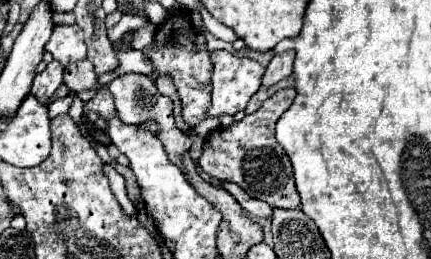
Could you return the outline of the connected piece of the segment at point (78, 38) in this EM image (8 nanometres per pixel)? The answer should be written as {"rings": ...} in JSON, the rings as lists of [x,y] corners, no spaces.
{"rings":[[[55,24],[49,42],[45,44],[45,50],[53,54],[55,60],[59,60],[63,66],[69,66],[71,62],[81,62],[83,56],[87,56],[85,42],[83,42],[83,30],[73,26]]]}

